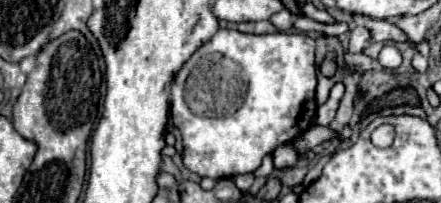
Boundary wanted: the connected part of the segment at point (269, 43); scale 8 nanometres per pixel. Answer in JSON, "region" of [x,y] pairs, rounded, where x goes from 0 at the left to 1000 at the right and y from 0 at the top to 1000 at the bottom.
{"region":[[[499,138],[485,187],[449,236],[413,325],[390,414],[385,571],[413,660],[417,818],[454,867],[503,877],[576,847],[599,759],[617,759],[626,719],[662,700],[692,650],[717,567],[717,305],[712,197],[689,167],[562,167],[531,138]]]}

